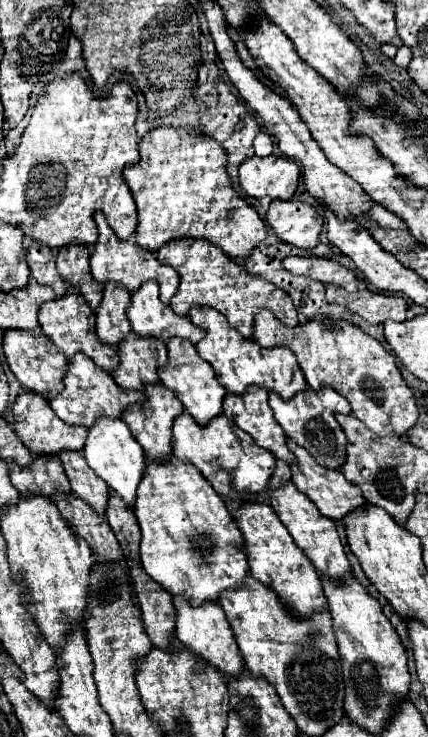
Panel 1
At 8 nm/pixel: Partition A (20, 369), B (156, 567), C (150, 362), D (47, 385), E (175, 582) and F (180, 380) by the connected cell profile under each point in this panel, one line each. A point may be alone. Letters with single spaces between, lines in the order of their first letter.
A D
B E
C
F

